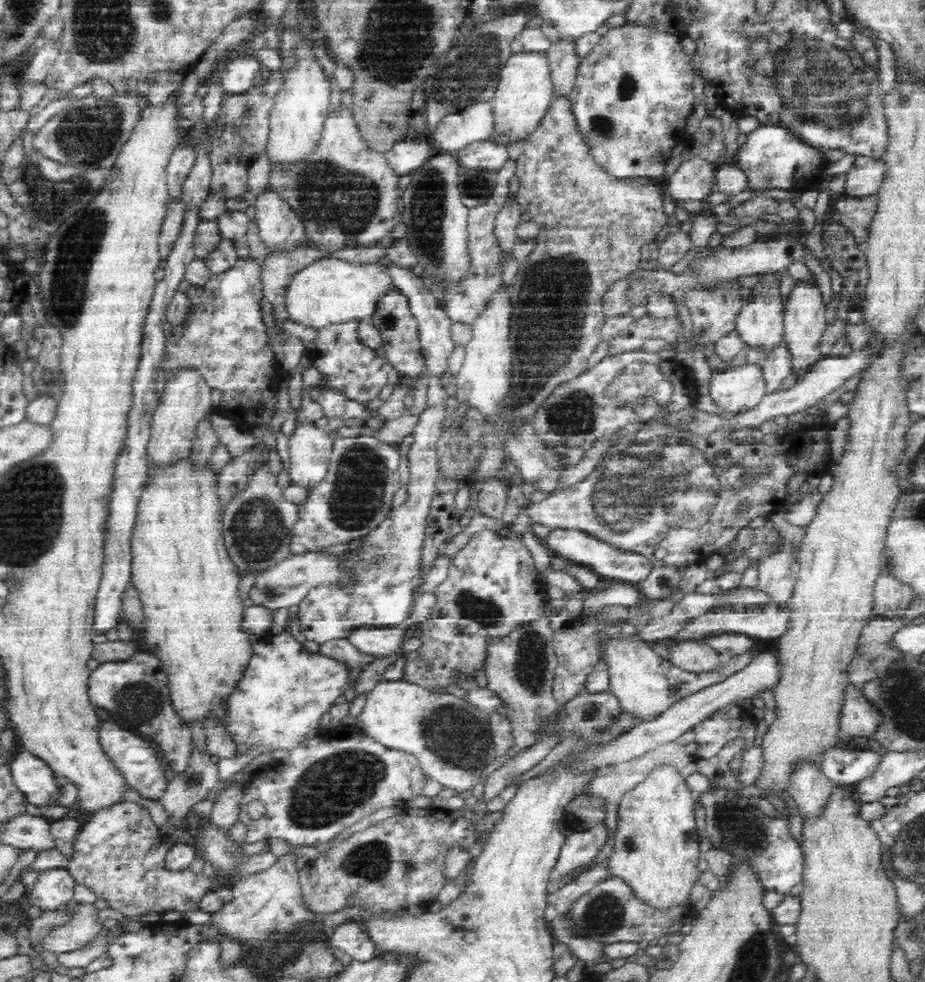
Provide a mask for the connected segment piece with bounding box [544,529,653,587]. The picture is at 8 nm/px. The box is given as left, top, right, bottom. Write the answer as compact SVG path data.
M577 529L551 530L544 544L549 548L551 554L563 556L578 565L588 566L589 568L594 566L596 573L604 574L608 578L616 578L622 584L633 587L646 580L653 569L652 561L648 560L644 555L627 548L620 548L603 538Z

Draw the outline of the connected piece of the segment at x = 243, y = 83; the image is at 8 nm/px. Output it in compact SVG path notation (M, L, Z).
M252 54L234 58L221 73L221 83L226 92L240 93L253 85L254 75L264 69L262 62Z

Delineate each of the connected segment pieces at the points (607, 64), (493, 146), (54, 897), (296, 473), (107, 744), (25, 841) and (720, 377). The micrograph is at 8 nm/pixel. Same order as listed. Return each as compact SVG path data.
M622 25L609 29L606 34L601 36L600 44L598 48L594 48L588 56L582 61L581 67L577 72L575 83L571 93L567 96L567 100L571 107L572 115L575 119L576 131L578 135L582 137L582 141L586 143L588 154L592 157L594 162L601 164L603 169L613 176L614 178L629 178L635 177L647 177L663 175L663 170L667 161L671 156L671 148L676 145L674 136L680 131L684 131L685 119L693 108L695 102L694 93L692 93L692 78L694 77L694 63L693 56L690 56L684 46L682 46L680 40L676 36L669 36L662 32L656 32L650 27L640 26L626 26Z
M485 140L474 143L469 147L461 148L456 153L460 165L468 168L494 168L503 167L510 160L506 145L500 144L499 141L493 142Z
M48 868L38 872L29 898L35 908L54 909L73 897L75 879L67 869Z
M295 423L295 429L289 440L289 453L291 458L291 470L289 472L292 483L312 492L328 474L330 468L330 456L333 450L333 439L328 437L325 430L315 424L300 425Z
M104 721L99 726L100 743L102 743L103 749L110 757L110 760L116 764L116 766L124 773L124 776L128 779L131 786L134 786L140 796L148 799L161 799L164 791L167 789L169 778L164 770L164 762L156 755L157 749L150 746L150 743L142 740L135 733L126 732L120 729L120 727L114 725L112 721Z
M24 813L5 826L1 839L16 850L32 850L36 854L52 852L58 845L51 833L50 825L51 821L42 816Z
M758 363L721 367L710 375L708 394L722 410L746 412L764 396L763 382Z

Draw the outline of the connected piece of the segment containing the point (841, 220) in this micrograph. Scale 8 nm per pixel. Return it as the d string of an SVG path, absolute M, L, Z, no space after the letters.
M840 194L832 197L829 211L831 218L839 229L849 230L854 243L864 250L868 240L868 226L877 211L879 195L871 194L865 197L850 197Z

